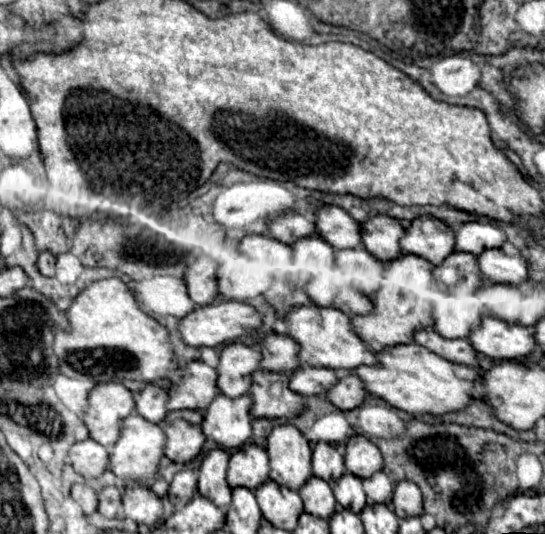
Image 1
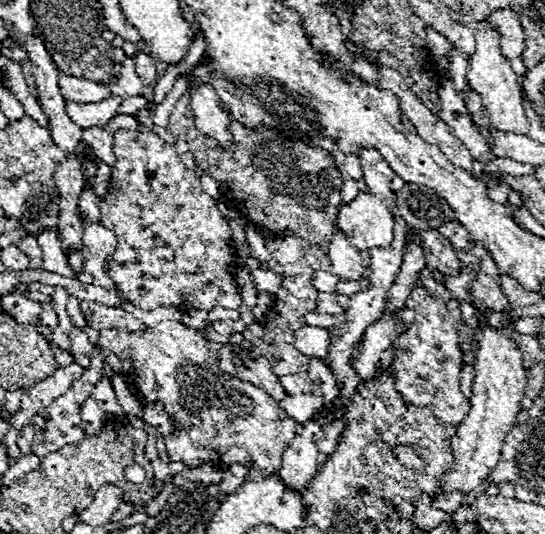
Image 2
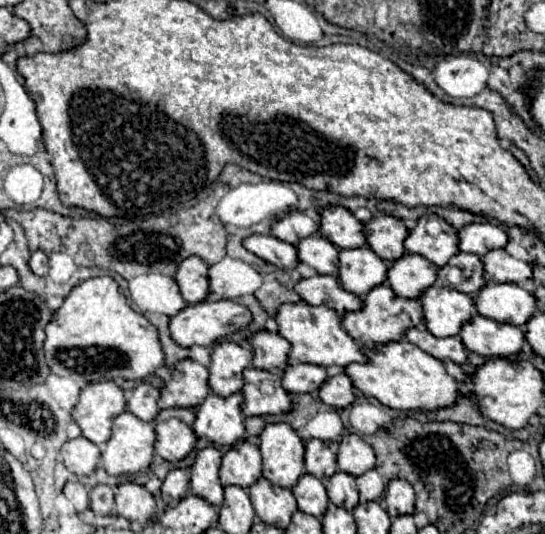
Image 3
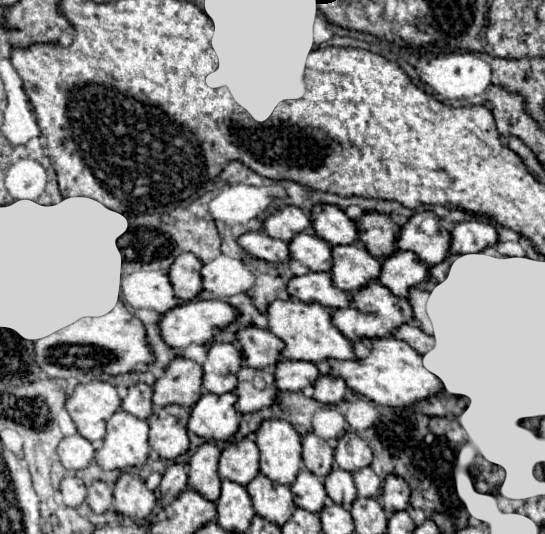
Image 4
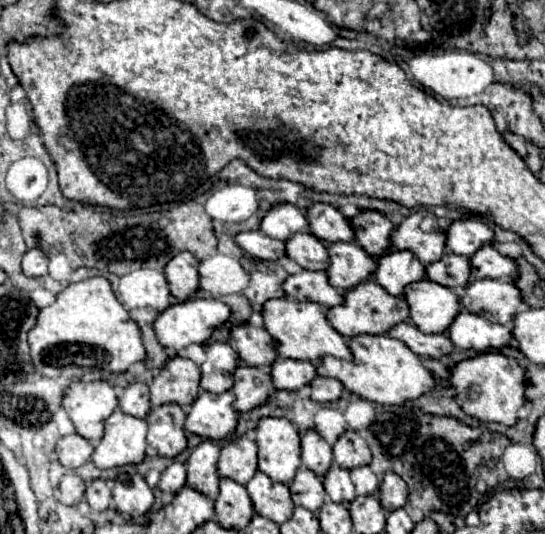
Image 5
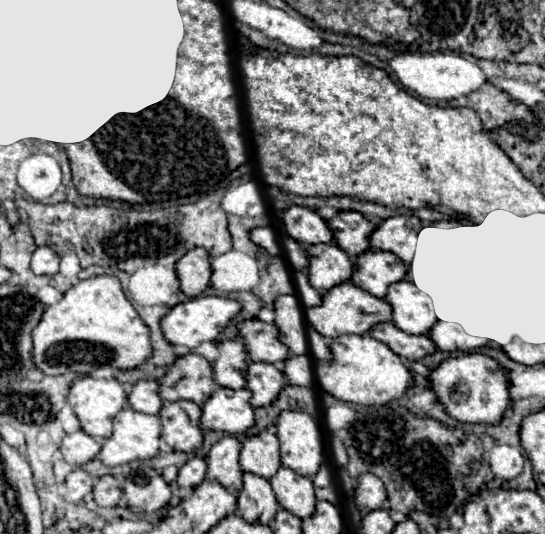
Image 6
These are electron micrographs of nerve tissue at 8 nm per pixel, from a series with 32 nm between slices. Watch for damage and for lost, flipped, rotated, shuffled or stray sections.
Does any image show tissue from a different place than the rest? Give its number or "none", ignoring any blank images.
2

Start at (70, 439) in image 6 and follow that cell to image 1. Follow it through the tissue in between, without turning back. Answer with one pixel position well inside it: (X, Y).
(92, 461)

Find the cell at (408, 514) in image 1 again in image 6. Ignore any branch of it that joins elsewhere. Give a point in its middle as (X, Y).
(371, 496)

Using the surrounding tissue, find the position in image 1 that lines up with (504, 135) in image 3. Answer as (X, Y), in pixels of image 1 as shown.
(497, 134)

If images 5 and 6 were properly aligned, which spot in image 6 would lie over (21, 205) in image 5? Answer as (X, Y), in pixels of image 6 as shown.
(32, 203)

